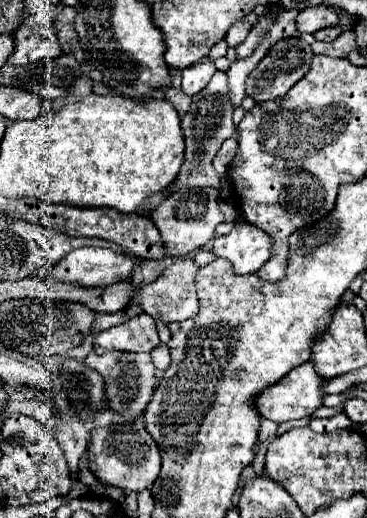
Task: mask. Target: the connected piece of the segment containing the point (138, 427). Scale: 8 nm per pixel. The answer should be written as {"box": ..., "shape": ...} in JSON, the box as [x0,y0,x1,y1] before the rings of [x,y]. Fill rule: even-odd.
{"box":[88,418,160,492],"shape":[[[142,418],[94,430],[88,444],[88,456],[92,474],[100,482],[116,486],[124,492],[142,492],[152,486],[160,474],[160,452],[152,436],[146,432]]]}

